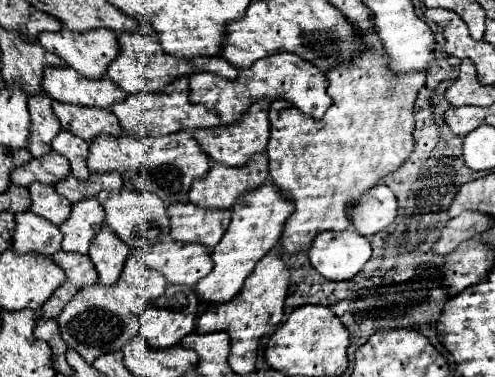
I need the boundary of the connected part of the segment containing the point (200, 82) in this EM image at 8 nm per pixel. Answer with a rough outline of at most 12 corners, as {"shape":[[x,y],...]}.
{"shape":[[291,52],[271,54],[235,82],[193,74],[189,98],[233,124],[261,98],[323,118],[327,78]]}

